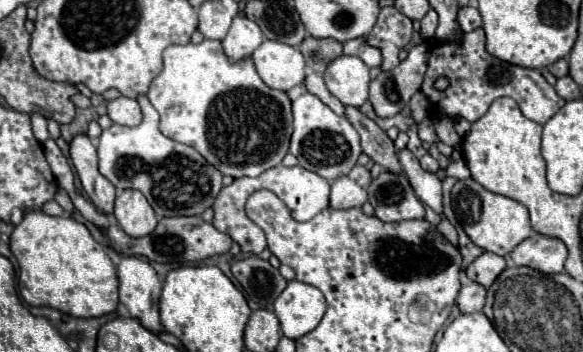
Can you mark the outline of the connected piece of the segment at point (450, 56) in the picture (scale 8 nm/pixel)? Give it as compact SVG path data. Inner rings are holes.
M473 29L471 33L463 33L459 41L445 41L439 43L431 49L429 53L429 63L427 63L427 73L421 85L421 91L433 105L435 113L451 117L451 119L467 119L467 121L477 121L481 119L489 105L499 99L499 97L511 97L519 105L521 113L543 125L547 123L563 105L565 101L557 95L557 91L545 81L541 71L537 69L527 69L527 67L517 67L505 61L499 61L497 57L489 55L485 51L485 33L483 29ZM439 75L447 75L451 85L445 91L435 91L433 81Z

